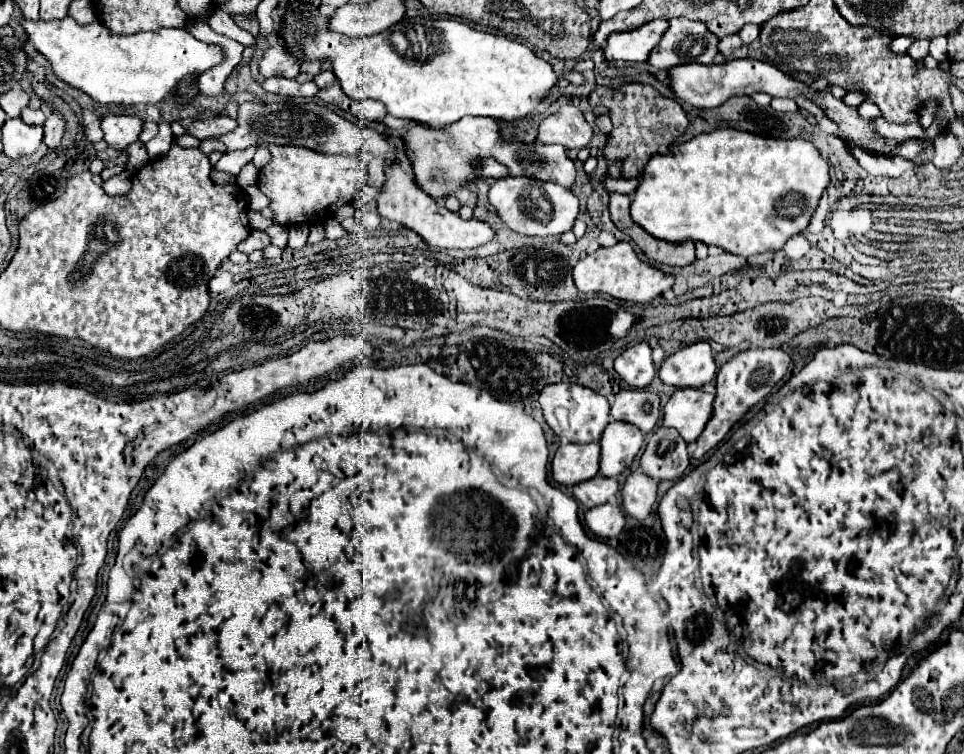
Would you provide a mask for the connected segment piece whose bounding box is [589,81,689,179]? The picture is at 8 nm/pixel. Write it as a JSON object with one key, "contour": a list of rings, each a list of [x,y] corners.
{"contour":[[[623,83],[619,87],[597,87],[591,95],[589,95],[589,103],[591,105],[605,105],[609,109],[609,117],[613,123],[613,131],[611,131],[611,139],[607,141],[603,155],[605,159],[613,161],[613,159],[625,159],[623,165],[623,175],[627,177],[639,177],[645,169],[645,165],[649,163],[649,159],[653,157],[653,153],[661,151],[661,147],[669,147],[673,145],[687,129],[689,119],[685,115],[685,111],[681,109],[681,105],[675,99],[663,97],[657,89],[653,89],[651,85],[643,85],[643,83]]]}

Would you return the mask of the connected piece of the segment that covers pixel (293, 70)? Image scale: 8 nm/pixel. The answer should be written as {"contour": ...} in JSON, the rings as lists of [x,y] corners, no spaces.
{"contour":[[[277,45],[269,47],[263,55],[263,61],[259,63],[259,71],[263,77],[297,77],[299,75],[299,63],[291,63],[287,55],[283,55],[283,49],[277,49]]]}

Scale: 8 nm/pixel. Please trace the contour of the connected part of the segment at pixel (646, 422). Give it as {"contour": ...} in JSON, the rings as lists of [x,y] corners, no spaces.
{"contour":[[[623,389],[615,395],[615,403],[611,405],[611,417],[615,421],[631,423],[643,433],[649,433],[659,419],[659,397],[649,391]]]}

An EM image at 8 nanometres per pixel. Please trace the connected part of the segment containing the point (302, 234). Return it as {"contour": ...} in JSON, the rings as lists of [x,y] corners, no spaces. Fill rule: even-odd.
{"contour":[[[309,225],[289,227],[289,247],[291,249],[303,249],[307,245],[307,237],[309,237]]]}

